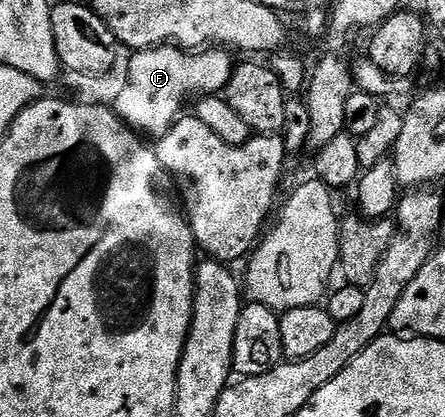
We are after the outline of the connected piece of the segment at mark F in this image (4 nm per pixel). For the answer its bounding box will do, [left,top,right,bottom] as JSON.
[117,44,235,138]

